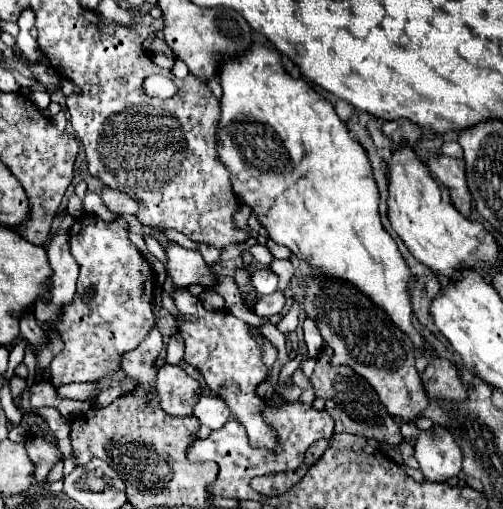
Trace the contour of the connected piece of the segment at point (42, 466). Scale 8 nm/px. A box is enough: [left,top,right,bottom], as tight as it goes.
[25,434,61,482]

